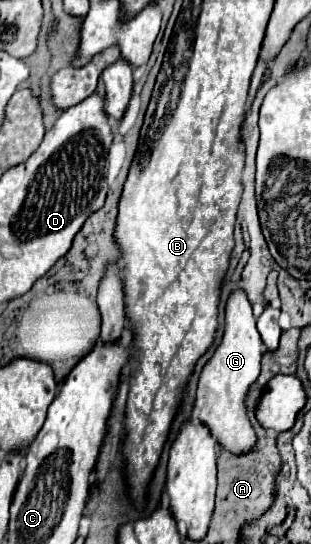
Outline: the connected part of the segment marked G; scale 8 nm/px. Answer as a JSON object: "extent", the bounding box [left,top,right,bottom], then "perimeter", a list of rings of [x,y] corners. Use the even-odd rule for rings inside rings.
{"extent":[193,289,263,453],"perimeter":[[[243,289],[231,291],[225,305],[225,333],[199,375],[197,399],[193,405],[195,419],[203,421],[217,441],[231,453],[247,453],[255,445],[255,431],[245,415],[245,393],[259,375],[259,363],[263,355],[263,341],[255,327],[255,315],[247,293]]]}

